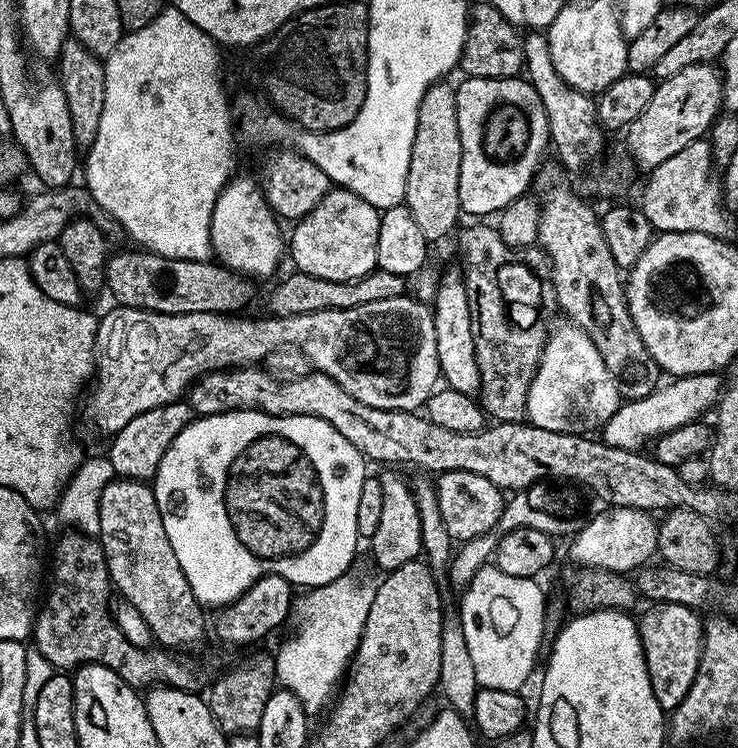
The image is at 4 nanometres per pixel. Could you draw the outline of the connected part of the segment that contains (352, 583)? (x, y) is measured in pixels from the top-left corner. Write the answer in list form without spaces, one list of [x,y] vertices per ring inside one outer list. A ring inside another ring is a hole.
[[[345,574],[329,584],[307,589],[305,596],[297,595],[290,613],[291,619],[297,620],[296,633],[274,652],[279,687],[294,694],[310,718],[316,718],[329,707],[358,650],[366,614],[370,614],[374,602],[375,587],[352,575]]]

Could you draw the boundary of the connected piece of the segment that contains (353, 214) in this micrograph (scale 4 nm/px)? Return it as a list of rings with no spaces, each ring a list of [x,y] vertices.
[[[332,187],[310,214],[295,221],[292,240],[290,236],[290,260],[292,256],[299,271],[314,274],[314,278],[330,278],[330,282],[357,280],[375,272],[380,214],[381,209],[370,206],[370,202],[348,188]]]

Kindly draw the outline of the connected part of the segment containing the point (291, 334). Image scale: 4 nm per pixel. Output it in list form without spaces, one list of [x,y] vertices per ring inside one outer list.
[[[405,294],[398,298],[386,298],[386,302],[370,302],[366,306],[354,306],[350,310],[318,310],[314,314],[298,314],[297,316],[265,317],[264,320],[242,320],[241,315],[230,315],[222,312],[191,312],[190,314],[162,314],[161,312],[147,312],[145,308],[126,308],[112,306],[112,309],[103,317],[99,317],[96,325],[96,366],[94,369],[94,383],[87,393],[82,404],[82,416],[89,420],[100,432],[114,434],[126,426],[138,414],[146,414],[146,410],[154,410],[158,406],[177,403],[192,387],[198,377],[205,376],[208,372],[221,372],[223,368],[242,368],[256,366],[267,361],[268,355],[279,348],[297,348],[302,354],[306,354],[309,365],[317,372],[324,372],[350,394],[350,398],[358,398],[358,402],[366,402],[366,406],[374,406],[378,410],[390,410],[391,412],[416,412],[423,409],[441,383],[440,363],[438,362],[438,342],[434,338],[434,322],[432,321],[432,308],[429,305],[419,304],[411,300],[411,295]]]

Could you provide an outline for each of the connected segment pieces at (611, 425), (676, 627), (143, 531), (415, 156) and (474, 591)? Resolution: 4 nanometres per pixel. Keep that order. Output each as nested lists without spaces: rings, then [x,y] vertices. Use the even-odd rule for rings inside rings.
[[[703,372],[700,376],[681,376],[668,383],[655,388],[646,398],[621,403],[620,409],[604,423],[603,443],[635,452],[643,449],[647,440],[648,443],[655,441],[657,436],[664,436],[667,432],[673,432],[687,424],[697,423],[703,417],[700,416],[703,412],[711,413],[720,403],[722,380],[719,375]]]
[[[658,604],[649,607],[644,617],[639,617],[640,641],[646,658],[646,670],[650,674],[650,686],[654,686],[654,694],[666,714],[670,714],[686,698],[690,686],[694,682],[694,674],[698,674],[698,662],[704,645],[704,620],[701,613],[694,608],[677,604]]]
[[[123,478],[110,481],[101,494],[98,518],[98,539],[106,558],[108,579],[115,591],[121,592],[122,599],[146,618],[153,641],[165,650],[198,647],[204,640],[205,609],[194,598],[194,590],[186,582],[182,566],[178,566],[174,546],[166,538],[153,485]]]
[[[439,82],[430,85],[422,98],[422,102],[418,106],[418,126],[414,130],[414,146],[410,150],[410,170],[408,171],[406,190],[404,191],[404,204],[410,210],[410,214],[414,214],[414,222],[418,222],[418,226],[422,229],[422,234],[430,242],[442,239],[455,226],[456,219],[461,219],[462,216],[460,203],[458,202],[458,174],[462,170],[462,138],[458,134],[458,98],[456,97],[456,88],[446,83],[448,82]]]
[[[485,566],[478,570],[478,574],[474,574],[474,578],[468,583],[468,587],[463,589],[462,596],[464,598],[460,602],[460,608],[458,607],[458,615],[462,630],[466,634],[466,646],[470,650],[470,659],[474,662],[474,674],[478,677],[481,688],[520,692],[523,689],[523,684],[531,678],[532,671],[536,668],[536,655],[540,652],[540,643],[544,640],[544,592],[536,583],[537,581],[531,576],[514,578],[514,574],[502,574],[502,570],[498,570],[495,566]]]

